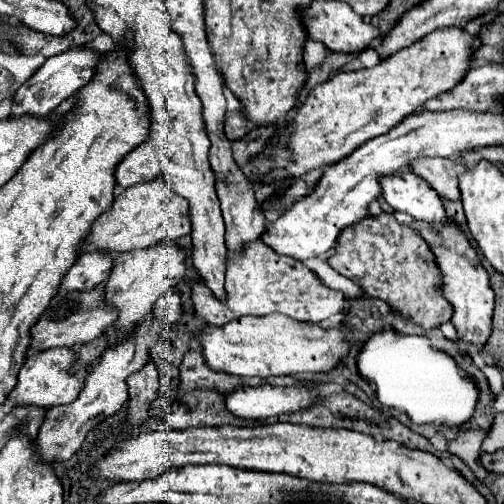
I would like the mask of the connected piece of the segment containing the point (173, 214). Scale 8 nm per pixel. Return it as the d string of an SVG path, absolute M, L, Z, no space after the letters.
M152 179L146 183L138 183L128 187L122 195L116 197L110 211L102 213L100 219L94 221L92 231L86 243L92 243L100 251L132 251L144 249L162 241L174 241L188 235L192 229L188 217L188 201L176 195L164 179Z

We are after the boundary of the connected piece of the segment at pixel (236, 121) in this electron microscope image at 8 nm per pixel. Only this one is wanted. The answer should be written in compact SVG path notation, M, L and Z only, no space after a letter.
M228 111L224 117L224 133L230 141L238 141L242 139L250 129L248 119L244 117L244 113L240 111Z

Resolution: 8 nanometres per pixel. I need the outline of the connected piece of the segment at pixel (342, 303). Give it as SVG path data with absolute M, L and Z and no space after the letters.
M260 239L248 243L242 257L228 255L226 293L226 303L220 303L212 295L212 291L206 289L200 279L196 279L196 283L192 285L192 301L196 315L210 325L226 325L232 319L240 319L244 315L262 317L270 313L282 313L296 321L320 323L346 309L346 295L342 291L324 285L314 271L302 267L302 263L294 261L292 257L278 255Z

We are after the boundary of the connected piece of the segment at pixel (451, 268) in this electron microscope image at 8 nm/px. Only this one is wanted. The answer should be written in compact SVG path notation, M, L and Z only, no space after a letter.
M446 223L442 229L438 229L442 235L444 243L440 247L432 247L436 255L436 263L440 265L442 271L442 281L444 281L444 297L452 303L454 315L452 323L458 331L460 341L464 343L474 343L478 349L488 341L490 331L492 331L492 309L494 309L494 291L490 289L488 283L488 273L480 265L476 251L468 243L468 239L462 235L462 231L450 223Z

